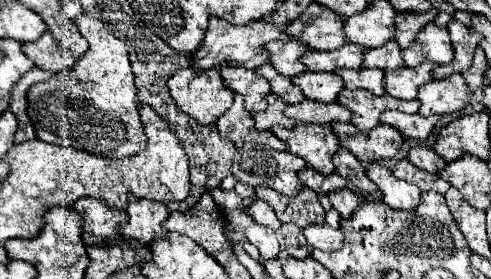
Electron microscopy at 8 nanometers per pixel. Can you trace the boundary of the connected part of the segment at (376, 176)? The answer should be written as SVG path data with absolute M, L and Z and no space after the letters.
M378 162L368 164L366 174L382 192L382 202L386 202L390 208L414 210L420 204L420 188L394 178L386 166L382 166Z

